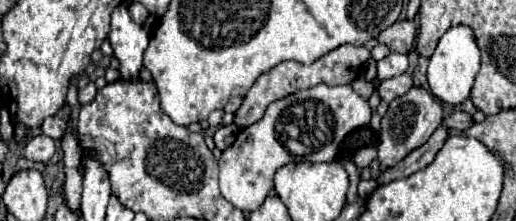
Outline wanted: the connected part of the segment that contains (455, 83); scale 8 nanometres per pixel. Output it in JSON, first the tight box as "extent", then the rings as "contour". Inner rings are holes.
{"extent":[427,24,481,106],"contour":[[[457,24],[451,26],[439,40],[435,52],[429,58],[429,68],[427,68],[427,78],[429,78],[429,88],[435,98],[447,102],[449,106],[457,106],[463,100],[469,98],[469,92],[473,88],[475,76],[481,68],[481,52],[477,48],[475,32],[467,24]]]}

